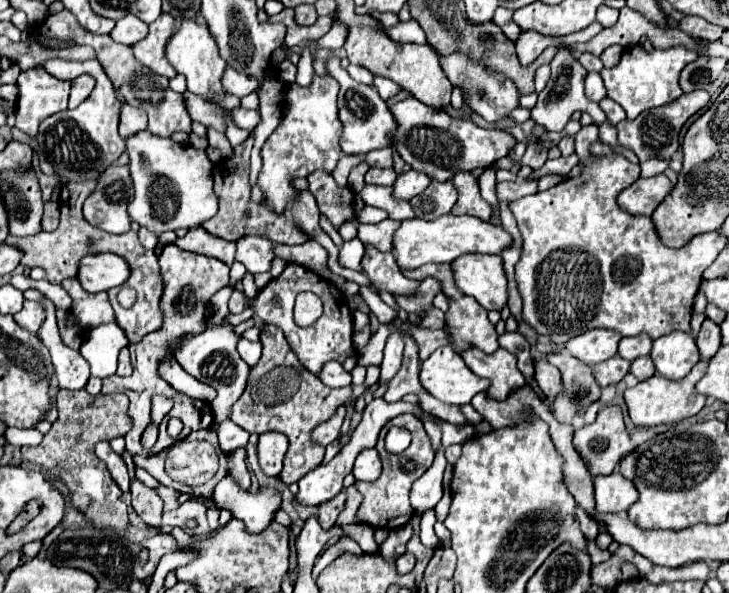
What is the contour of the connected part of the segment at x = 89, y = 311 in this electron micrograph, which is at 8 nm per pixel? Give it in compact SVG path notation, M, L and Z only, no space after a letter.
M66 278L60 284L72 298L72 316L78 320L78 330L88 332L100 324L114 322L114 310L106 292L90 294L82 288L78 278Z

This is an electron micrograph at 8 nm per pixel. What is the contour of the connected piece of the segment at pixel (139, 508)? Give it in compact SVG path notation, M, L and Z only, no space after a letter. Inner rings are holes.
M138 480L132 482L130 492L132 492L132 506L138 512L138 516L146 524L160 528L160 520L162 520L162 500L160 500L160 496L152 488L146 488Z

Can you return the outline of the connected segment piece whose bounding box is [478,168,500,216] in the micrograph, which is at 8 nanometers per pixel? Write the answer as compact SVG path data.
M486 168L486 170L480 174L478 184L480 184L480 194L482 194L482 198L492 206L494 216L500 216L500 212L498 212L498 198L496 198L496 170L494 170L494 168Z

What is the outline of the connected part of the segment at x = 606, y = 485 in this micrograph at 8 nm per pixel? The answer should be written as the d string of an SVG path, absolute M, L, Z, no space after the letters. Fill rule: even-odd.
M612 472L608 476L594 478L594 496L596 496L596 512L624 512L630 504L636 502L638 492L630 480L626 480L620 472Z

